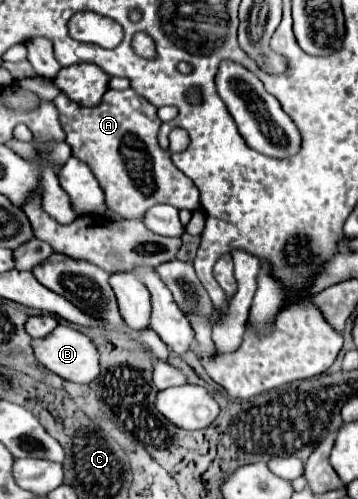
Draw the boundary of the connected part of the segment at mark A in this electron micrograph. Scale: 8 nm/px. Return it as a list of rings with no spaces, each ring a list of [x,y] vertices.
[[[108,89],[96,107],[76,105],[64,93],[60,93],[54,103],[60,111],[60,123],[66,131],[66,143],[72,147],[72,155],[88,163],[112,211],[126,219],[142,219],[144,211],[156,203],[168,203],[188,211],[200,207],[196,185],[174,167],[168,151],[160,149],[156,141],[156,133],[162,125],[156,107],[136,95],[134,89]]]

